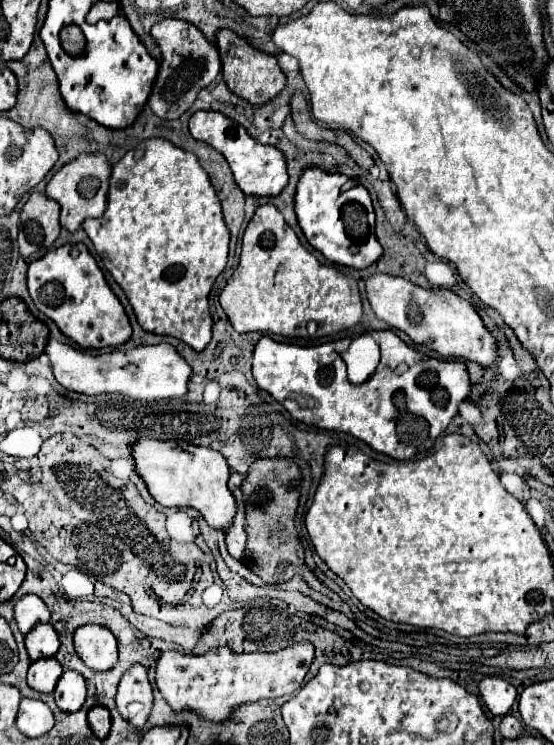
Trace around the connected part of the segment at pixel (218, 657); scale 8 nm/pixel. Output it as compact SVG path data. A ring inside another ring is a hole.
M304 641L276 653L248 653L238 655L228 647L218 647L206 655L184 655L166 651L156 661L156 685L172 709L194 709L206 719L220 723L228 719L234 707L254 703L266 697L282 697L300 689L310 663L314 661L314 647Z

